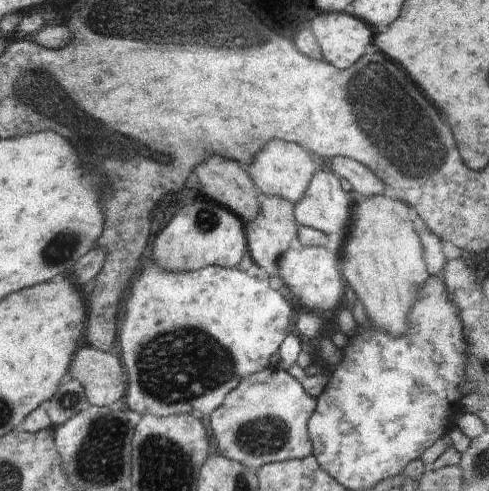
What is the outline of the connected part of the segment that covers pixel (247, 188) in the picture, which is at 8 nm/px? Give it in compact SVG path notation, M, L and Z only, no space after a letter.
M212 156L204 164L200 164L194 170L195 183L200 187L202 193L209 198L218 201L232 212L235 212L245 222L250 222L258 214L257 190L253 185L252 178L246 172L246 166L236 160L230 160L226 156Z

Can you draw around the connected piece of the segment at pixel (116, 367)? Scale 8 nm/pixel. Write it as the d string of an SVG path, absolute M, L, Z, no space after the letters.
M89 344L78 349L71 374L85 385L93 405L112 406L119 403L128 390L122 363L116 354Z

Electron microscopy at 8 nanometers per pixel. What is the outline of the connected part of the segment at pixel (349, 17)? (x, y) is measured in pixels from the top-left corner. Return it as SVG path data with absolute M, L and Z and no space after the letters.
M329 13L317 16L309 27L320 42L324 59L337 69L345 69L364 56L372 40L372 30L354 14Z

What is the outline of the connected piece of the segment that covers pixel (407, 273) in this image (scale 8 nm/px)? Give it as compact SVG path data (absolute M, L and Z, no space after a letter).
M384 194L360 197L354 208L352 234L344 238L340 252L343 278L365 306L367 318L392 336L406 334L410 308L420 300L420 292L430 276L422 241L414 230L406 203Z

